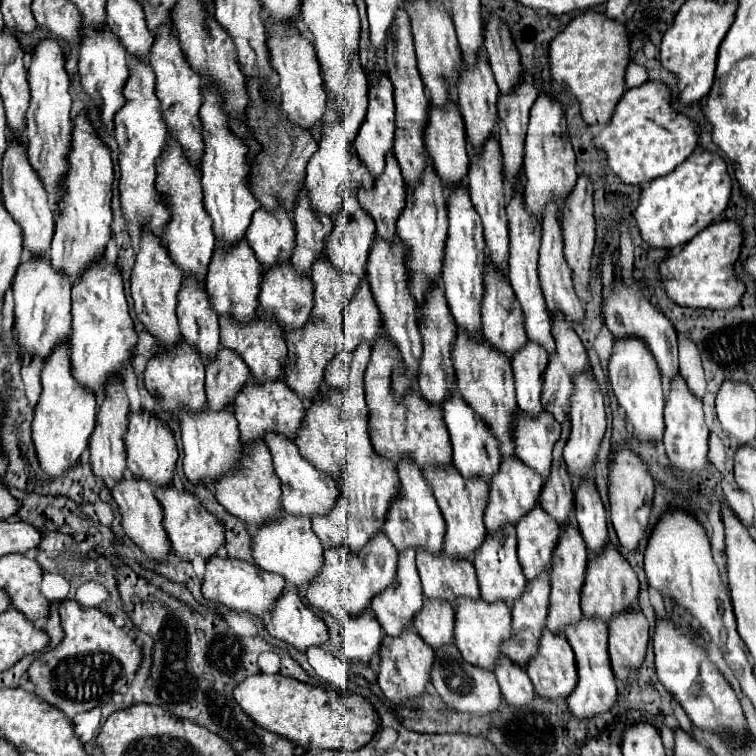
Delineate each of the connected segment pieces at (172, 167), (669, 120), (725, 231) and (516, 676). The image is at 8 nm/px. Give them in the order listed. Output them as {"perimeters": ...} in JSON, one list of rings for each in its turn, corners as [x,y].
{"perimeters":[[[[169,136],[167,152],[159,158],[159,164],[155,166],[157,166],[155,182],[159,184],[159,188],[163,188],[163,192],[169,194],[167,200],[171,200],[171,224],[167,224],[167,236],[165,236],[169,254],[185,276],[205,280],[207,266],[213,256],[215,234],[211,232],[211,216],[207,216],[207,210],[203,208],[203,190],[199,184],[199,172],[195,172],[195,168],[187,164],[187,156],[183,156],[183,150],[179,148],[179,144],[175,144],[173,136]]],[[[659,82],[629,88],[619,100],[611,122],[597,136],[597,146],[607,152],[611,170],[627,184],[645,184],[675,170],[697,146],[699,126],[671,106],[671,90]]],[[[719,220],[707,226],[693,240],[689,240],[677,254],[669,256],[661,264],[659,272],[667,296],[675,304],[689,308],[711,308],[711,310],[735,308],[745,292],[745,284],[735,274],[735,262],[741,254],[741,246],[743,246],[743,228],[739,222]]],[[[507,656],[499,660],[499,668],[495,668],[497,682],[501,686],[501,694],[511,706],[527,706],[533,702],[535,688],[523,668],[519,664],[511,664]]]]}

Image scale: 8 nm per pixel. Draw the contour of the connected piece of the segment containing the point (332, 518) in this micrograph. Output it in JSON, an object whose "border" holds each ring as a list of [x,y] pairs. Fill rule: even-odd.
{"border":[[[339,504],[333,508],[333,512],[327,512],[327,516],[313,520],[313,532],[325,548],[339,544]]]}

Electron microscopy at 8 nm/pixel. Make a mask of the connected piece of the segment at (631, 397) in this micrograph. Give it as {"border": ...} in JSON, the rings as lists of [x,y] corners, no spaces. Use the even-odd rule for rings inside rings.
{"border":[[[613,340],[613,352],[609,360],[609,382],[619,404],[625,408],[629,422],[635,428],[637,440],[661,440],[665,432],[665,394],[659,376],[659,366],[655,364],[655,358],[647,352],[647,344],[643,344],[641,340]]]}

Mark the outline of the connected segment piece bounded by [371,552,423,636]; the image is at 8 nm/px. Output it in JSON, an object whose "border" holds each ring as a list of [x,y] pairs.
{"border":[[[399,552],[395,586],[387,588],[387,592],[379,592],[379,596],[371,600],[371,610],[381,628],[389,636],[397,636],[411,622],[415,612],[421,610],[421,606],[423,590],[415,566],[415,552]]]}

